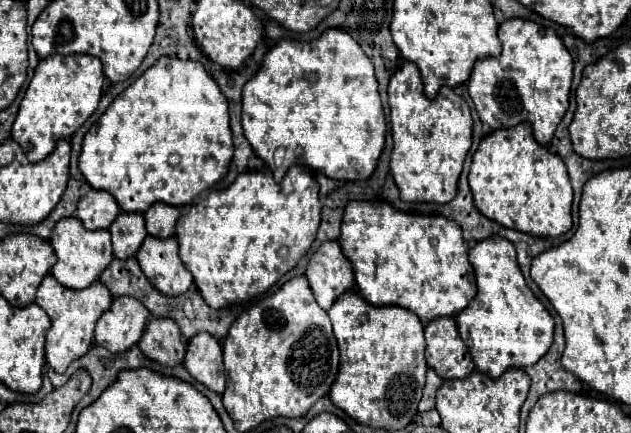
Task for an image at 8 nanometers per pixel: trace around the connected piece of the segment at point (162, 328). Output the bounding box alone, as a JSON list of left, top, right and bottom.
[139,318,185,366]

